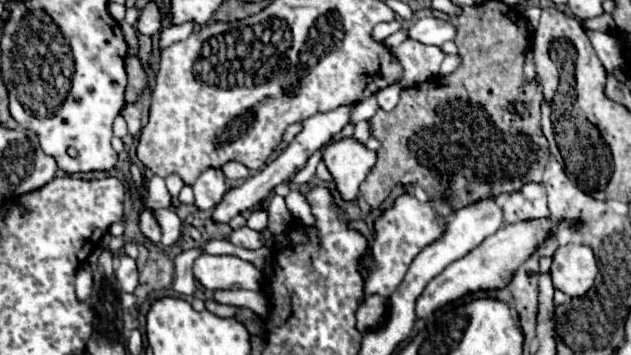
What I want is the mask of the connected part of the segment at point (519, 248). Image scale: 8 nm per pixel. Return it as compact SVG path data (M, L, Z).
M539 219L539 221L521 221L515 225L501 227L495 235L487 237L479 247L469 251L463 259L453 261L443 273L433 277L417 301L417 317L427 317L441 305L463 297L465 293L473 293L479 289L499 289L505 287L511 279L513 271L529 259L529 255L537 249L537 245L547 237L549 231L559 231L561 227L571 227L569 221L555 221L555 219Z

